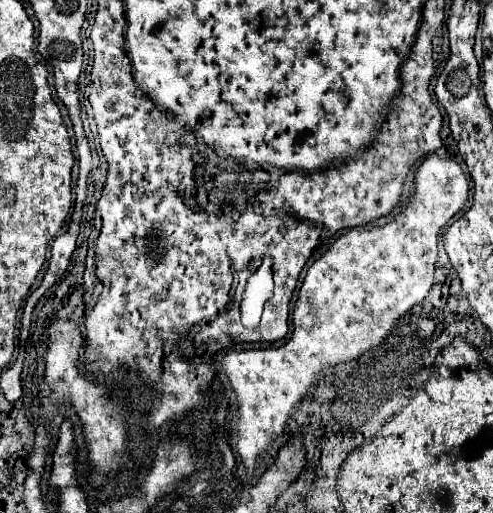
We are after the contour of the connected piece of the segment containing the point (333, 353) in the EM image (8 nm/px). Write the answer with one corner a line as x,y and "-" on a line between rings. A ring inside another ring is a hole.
429,155
415,173
415,191
405,211
401,211
393,221
383,227
371,229
351,229
341,235
333,247
317,259
299,289
299,299
293,307
293,337
279,349
251,349
251,351
229,351
221,359
221,367
235,387
235,397
239,403
237,421
237,455
245,469
245,481
253,477
259,457
269,449
269,445
279,439
287,427
291,415
299,409
299,403
309,395
311,387
325,379
329,367
339,363
355,361
363,353
375,349
391,333
395,321
403,317
411,307
423,303
433,287
435,263
437,263
437,243
439,231
451,217
463,209
469,193
469,183
453,159
443,159
439,155

